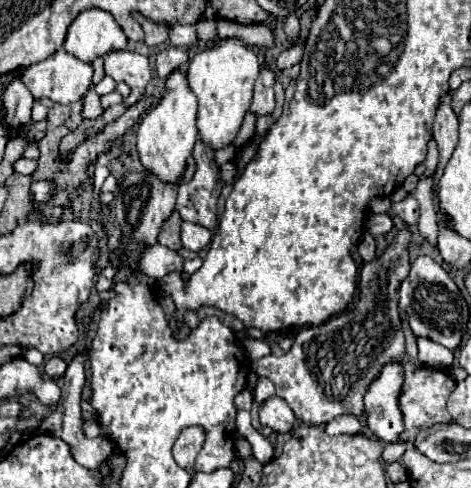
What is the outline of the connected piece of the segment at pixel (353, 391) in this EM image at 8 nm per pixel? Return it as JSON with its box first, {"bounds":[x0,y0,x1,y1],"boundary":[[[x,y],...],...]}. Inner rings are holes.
{"bounds":[253,216,411,426],"boundary":[[[398,216],[392,217],[397,234],[393,242],[383,250],[381,256],[377,256],[373,262],[365,262],[359,274],[359,298],[353,308],[329,318],[321,326],[307,326],[299,330],[295,336],[295,342],[289,352],[283,356],[265,356],[257,362],[253,362],[253,368],[259,376],[269,378],[275,384],[275,392],[291,406],[297,418],[301,418],[305,424],[315,424],[323,426],[331,422],[333,418],[341,414],[353,414],[353,416],[363,416],[365,406],[363,406],[363,396],[367,394],[369,384],[381,374],[385,364],[391,362],[405,362],[405,336],[401,328],[401,314],[397,308],[399,302],[399,284],[409,276],[409,242],[411,242],[411,232],[407,230],[407,224]]]}

